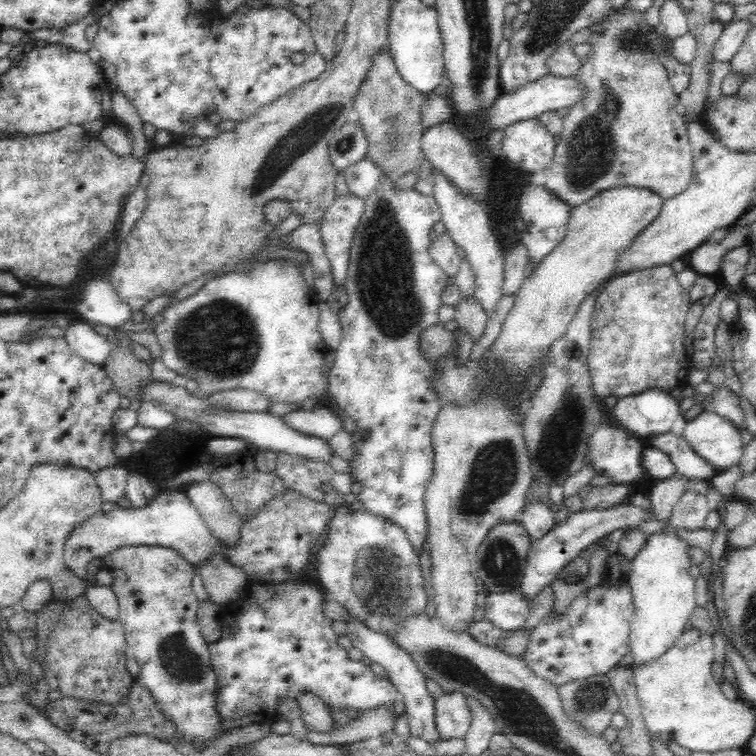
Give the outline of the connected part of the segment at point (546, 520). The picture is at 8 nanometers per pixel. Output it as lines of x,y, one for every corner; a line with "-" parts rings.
538,500
525,504
519,519
532,541
540,540
556,524
554,512

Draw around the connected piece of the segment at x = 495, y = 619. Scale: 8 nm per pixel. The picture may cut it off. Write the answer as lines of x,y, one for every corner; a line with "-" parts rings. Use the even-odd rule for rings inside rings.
516,591
486,593
482,607
484,619
501,631
518,630
530,614
529,600

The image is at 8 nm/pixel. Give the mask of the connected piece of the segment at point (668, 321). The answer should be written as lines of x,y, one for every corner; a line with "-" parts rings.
670,265
613,276
598,293
591,320
588,366
599,398
636,394
648,389
671,391
685,385
690,357
684,349
689,290
680,286

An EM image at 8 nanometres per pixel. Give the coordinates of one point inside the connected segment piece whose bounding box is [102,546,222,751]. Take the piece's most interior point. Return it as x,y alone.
157,608

